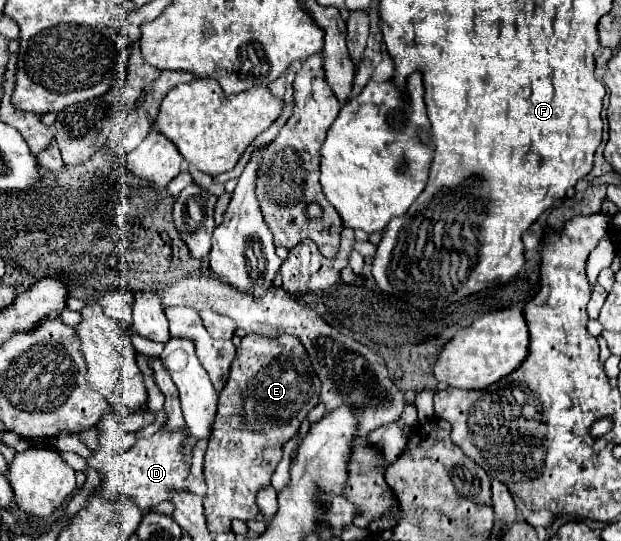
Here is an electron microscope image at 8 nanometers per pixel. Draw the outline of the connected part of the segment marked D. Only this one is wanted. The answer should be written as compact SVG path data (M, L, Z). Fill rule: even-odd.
M186 430L164 432L150 438L140 438L128 452L116 456L110 468L102 472L102 484L92 492L106 500L118 500L120 496L132 496L134 504L148 514L152 508L164 500L170 500L170 492L184 488L184 480L190 474L190 460L182 454L182 442L188 436Z

